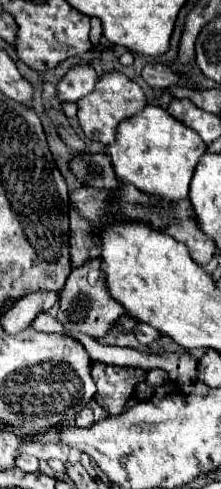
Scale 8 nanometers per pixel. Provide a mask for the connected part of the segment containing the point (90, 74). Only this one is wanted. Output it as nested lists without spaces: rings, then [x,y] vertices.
[[[76,66],[58,84],[58,98],[62,102],[78,102],[88,96],[98,82],[98,74],[92,66]]]

